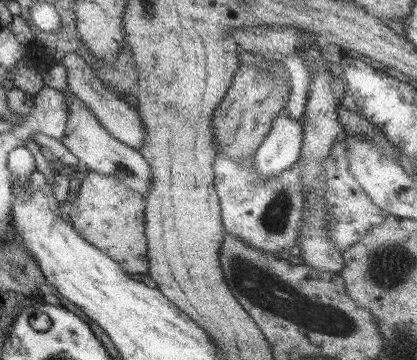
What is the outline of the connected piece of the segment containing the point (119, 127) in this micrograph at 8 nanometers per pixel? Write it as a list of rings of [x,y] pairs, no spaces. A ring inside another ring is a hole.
[[[65,53],[62,58],[62,64],[67,69],[66,79],[69,92],[92,110],[97,120],[113,138],[138,150],[144,143],[146,130],[142,125],[137,110],[133,106],[129,107],[129,103],[122,98],[122,95],[115,94],[111,88],[105,85],[97,76],[96,71],[84,61],[84,58],[80,54]]]

